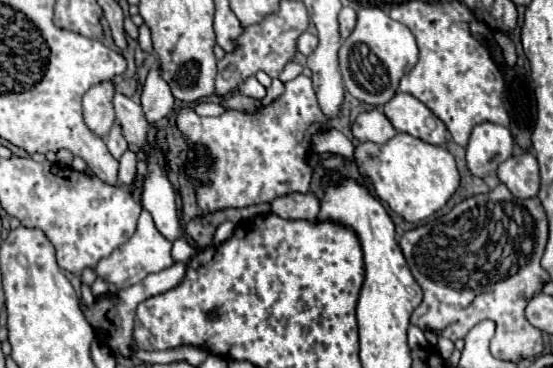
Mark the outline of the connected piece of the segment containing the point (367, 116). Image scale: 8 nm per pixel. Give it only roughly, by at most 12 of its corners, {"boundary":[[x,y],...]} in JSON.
{"boundary":[[381,109],[353,123],[357,141],[387,143],[397,129]]}

